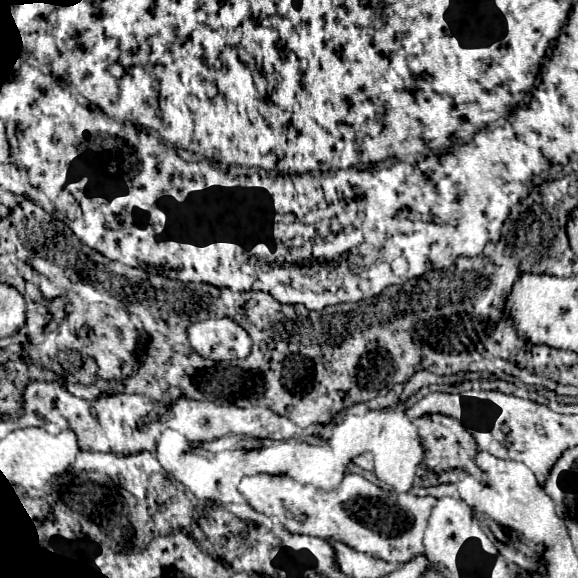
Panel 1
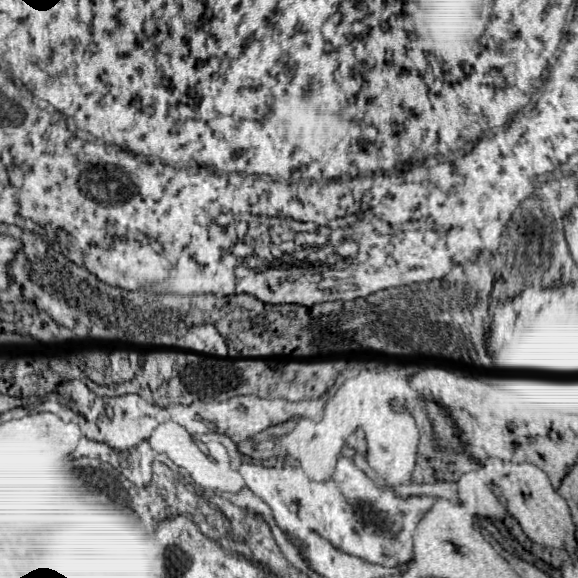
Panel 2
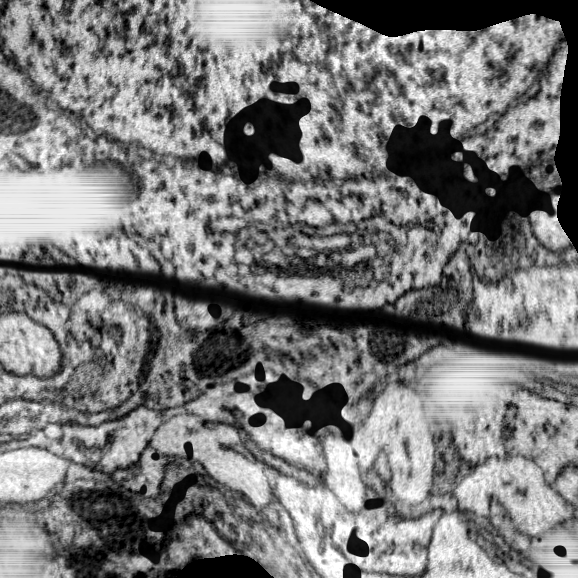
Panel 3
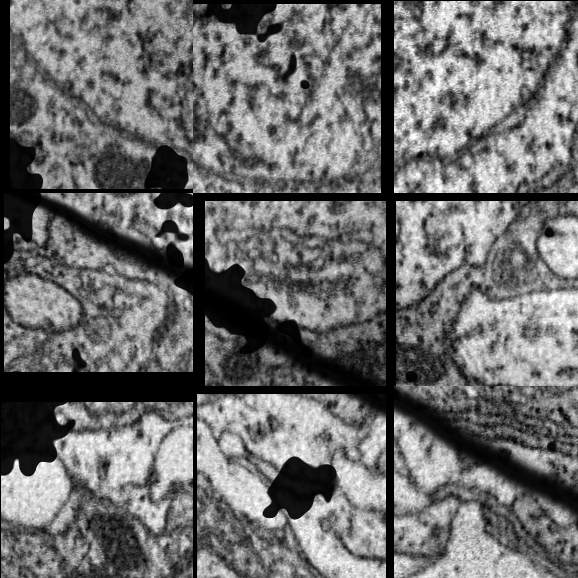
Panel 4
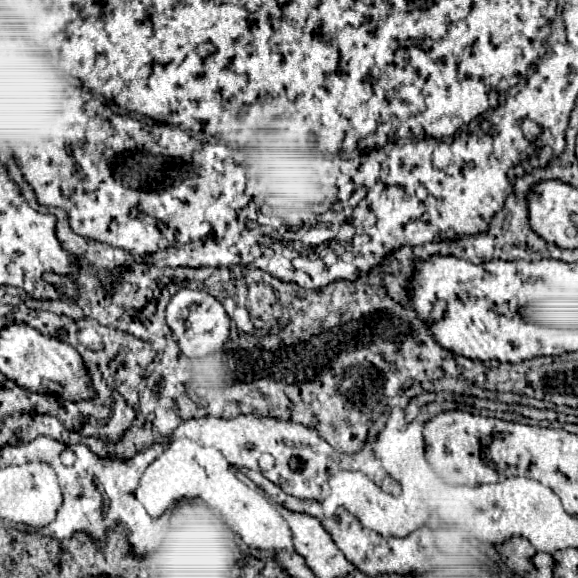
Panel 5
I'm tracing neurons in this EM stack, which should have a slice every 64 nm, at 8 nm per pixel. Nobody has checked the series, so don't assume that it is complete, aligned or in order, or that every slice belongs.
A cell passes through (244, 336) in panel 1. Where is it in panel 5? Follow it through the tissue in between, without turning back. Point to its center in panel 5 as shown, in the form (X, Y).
(199, 323)

